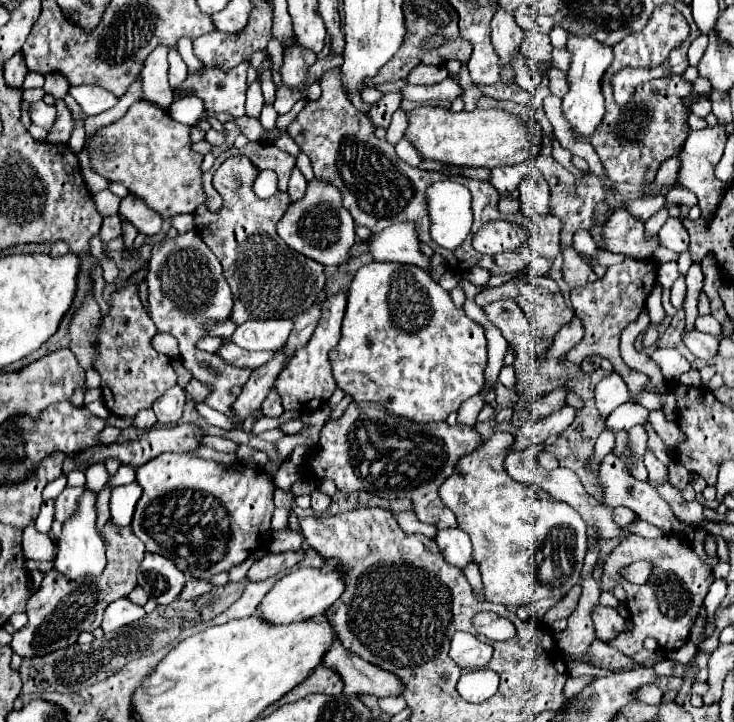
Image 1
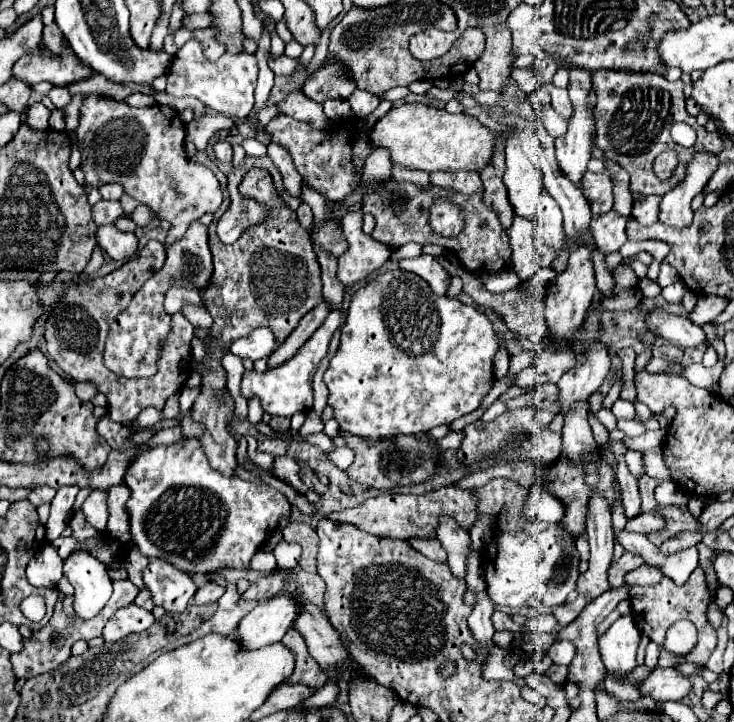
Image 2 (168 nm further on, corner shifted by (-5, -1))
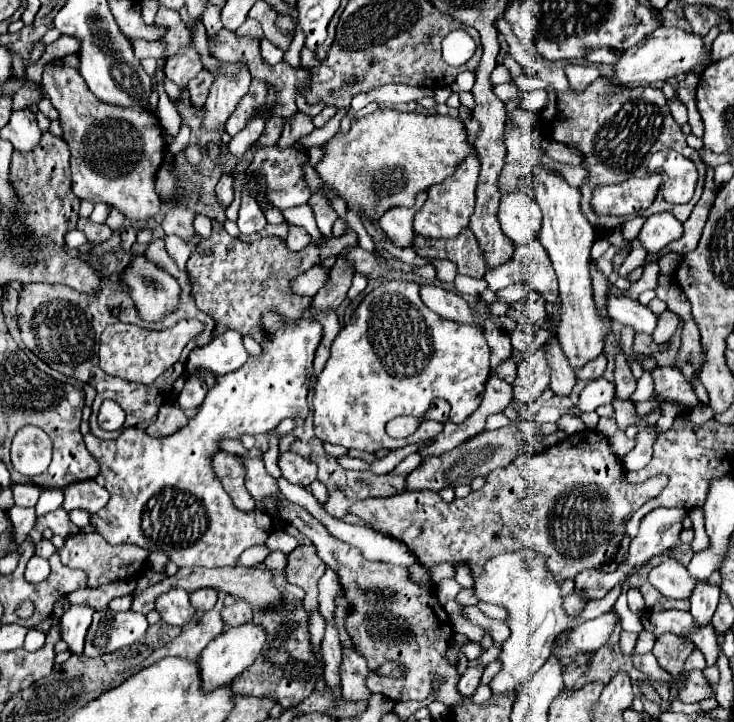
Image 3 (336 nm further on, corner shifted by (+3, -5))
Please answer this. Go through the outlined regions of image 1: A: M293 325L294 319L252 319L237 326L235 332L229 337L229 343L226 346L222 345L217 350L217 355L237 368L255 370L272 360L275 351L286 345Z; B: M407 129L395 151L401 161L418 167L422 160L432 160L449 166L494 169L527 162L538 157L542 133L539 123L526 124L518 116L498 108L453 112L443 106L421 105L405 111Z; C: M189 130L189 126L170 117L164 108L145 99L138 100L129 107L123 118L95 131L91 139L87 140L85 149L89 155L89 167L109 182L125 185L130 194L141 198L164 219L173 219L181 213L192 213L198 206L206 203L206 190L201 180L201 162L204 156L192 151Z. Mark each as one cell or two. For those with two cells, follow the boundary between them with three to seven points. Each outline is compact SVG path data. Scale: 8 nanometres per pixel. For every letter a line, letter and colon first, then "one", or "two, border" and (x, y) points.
A: two, border (229, 341), (247, 350), (274, 351)
B: two, border (403, 139), (413, 147), (421, 160)
C: one

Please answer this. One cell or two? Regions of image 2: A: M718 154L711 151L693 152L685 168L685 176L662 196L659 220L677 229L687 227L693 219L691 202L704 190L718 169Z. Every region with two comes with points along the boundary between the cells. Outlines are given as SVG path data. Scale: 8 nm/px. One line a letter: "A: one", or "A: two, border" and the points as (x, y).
A: one

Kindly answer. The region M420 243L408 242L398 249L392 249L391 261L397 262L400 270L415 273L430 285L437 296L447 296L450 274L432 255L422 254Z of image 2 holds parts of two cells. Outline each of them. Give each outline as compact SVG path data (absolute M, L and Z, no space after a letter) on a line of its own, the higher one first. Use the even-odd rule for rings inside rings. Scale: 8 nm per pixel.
M408 242L398 247L398 249L392 249L391 261L397 262L397 258L412 258L419 256L422 254L422 247L423 245L420 245L420 243Z
M420 254L412 258L397 258L400 270L415 273L430 285L430 289L437 296L447 296L450 274L438 262L436 257Z

